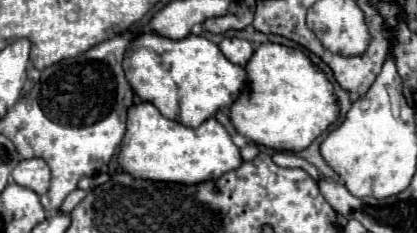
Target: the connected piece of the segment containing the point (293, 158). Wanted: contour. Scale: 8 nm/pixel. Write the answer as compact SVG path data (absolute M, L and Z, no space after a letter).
M276 152L276 154L272 154L272 160L274 160L278 166L282 166L282 168L302 168L302 170L306 170L314 180L320 178L318 170L316 170L310 162L306 162L304 158L296 156L296 154L292 154L292 152Z

